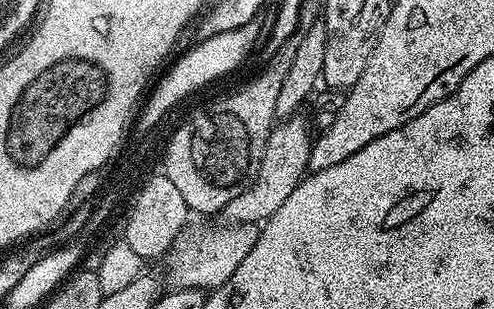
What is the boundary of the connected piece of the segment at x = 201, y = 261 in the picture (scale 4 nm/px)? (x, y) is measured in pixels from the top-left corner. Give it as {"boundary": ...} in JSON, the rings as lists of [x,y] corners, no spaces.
{"boundary":[[[223,224],[220,230],[184,229],[171,246],[167,262],[167,274],[171,277],[170,285],[175,288],[193,288],[210,292],[217,286],[224,286],[231,281],[233,272],[237,272],[237,264],[249,256],[249,248],[257,244],[259,226],[249,224]]]}

